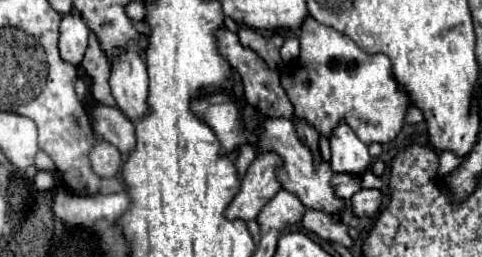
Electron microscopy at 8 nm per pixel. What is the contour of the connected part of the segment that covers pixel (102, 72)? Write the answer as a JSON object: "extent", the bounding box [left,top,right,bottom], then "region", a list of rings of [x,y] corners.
{"extent":[81,33,115,105],"region":[[[93,33],[89,35],[89,47],[85,51],[81,65],[93,81],[93,85],[91,85],[93,97],[105,105],[115,105],[115,99],[111,95],[111,89],[109,89],[109,61],[107,61],[105,53],[101,51],[99,41]]]}

